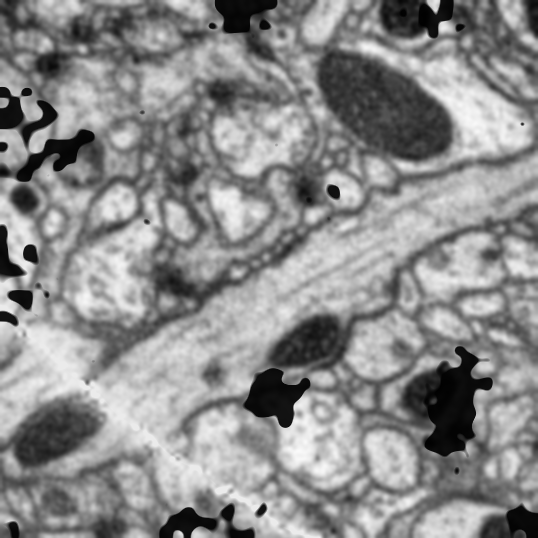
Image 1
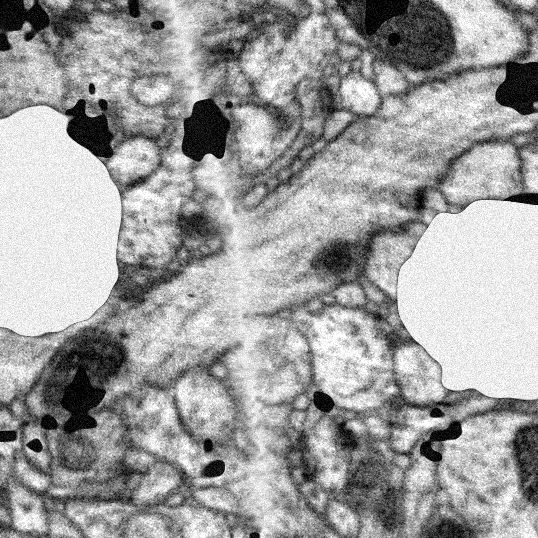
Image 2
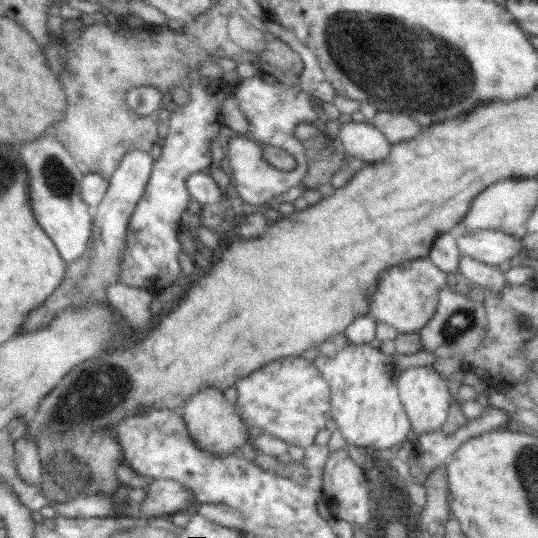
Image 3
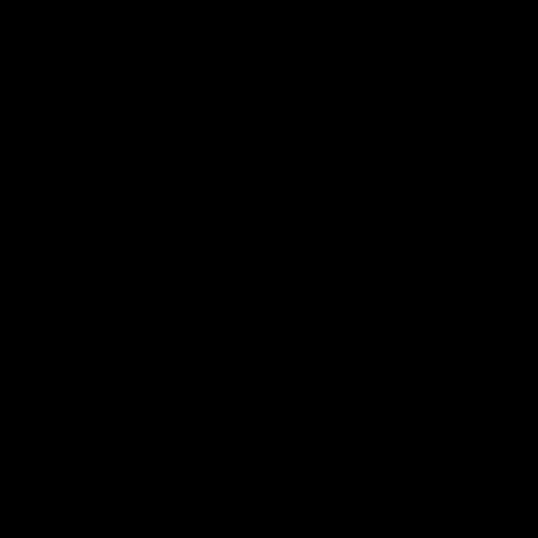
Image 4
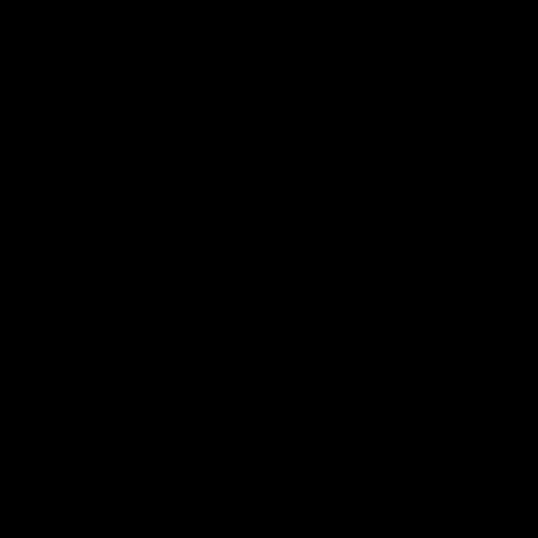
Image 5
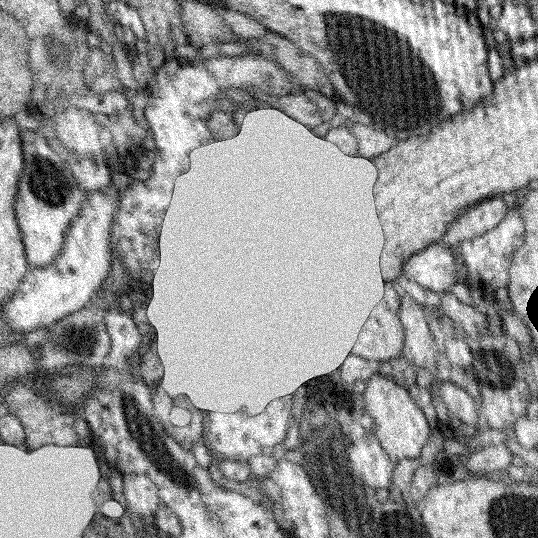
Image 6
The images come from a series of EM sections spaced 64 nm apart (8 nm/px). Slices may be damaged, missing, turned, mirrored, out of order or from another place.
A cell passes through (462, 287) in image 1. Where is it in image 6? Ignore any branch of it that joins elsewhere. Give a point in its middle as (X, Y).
(474, 223)

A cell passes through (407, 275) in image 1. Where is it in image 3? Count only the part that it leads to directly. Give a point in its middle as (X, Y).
(443, 254)

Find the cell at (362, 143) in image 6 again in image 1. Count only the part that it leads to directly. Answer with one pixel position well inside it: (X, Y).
(379, 174)

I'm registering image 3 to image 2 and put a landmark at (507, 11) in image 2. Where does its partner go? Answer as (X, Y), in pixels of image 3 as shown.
(531, 43)

